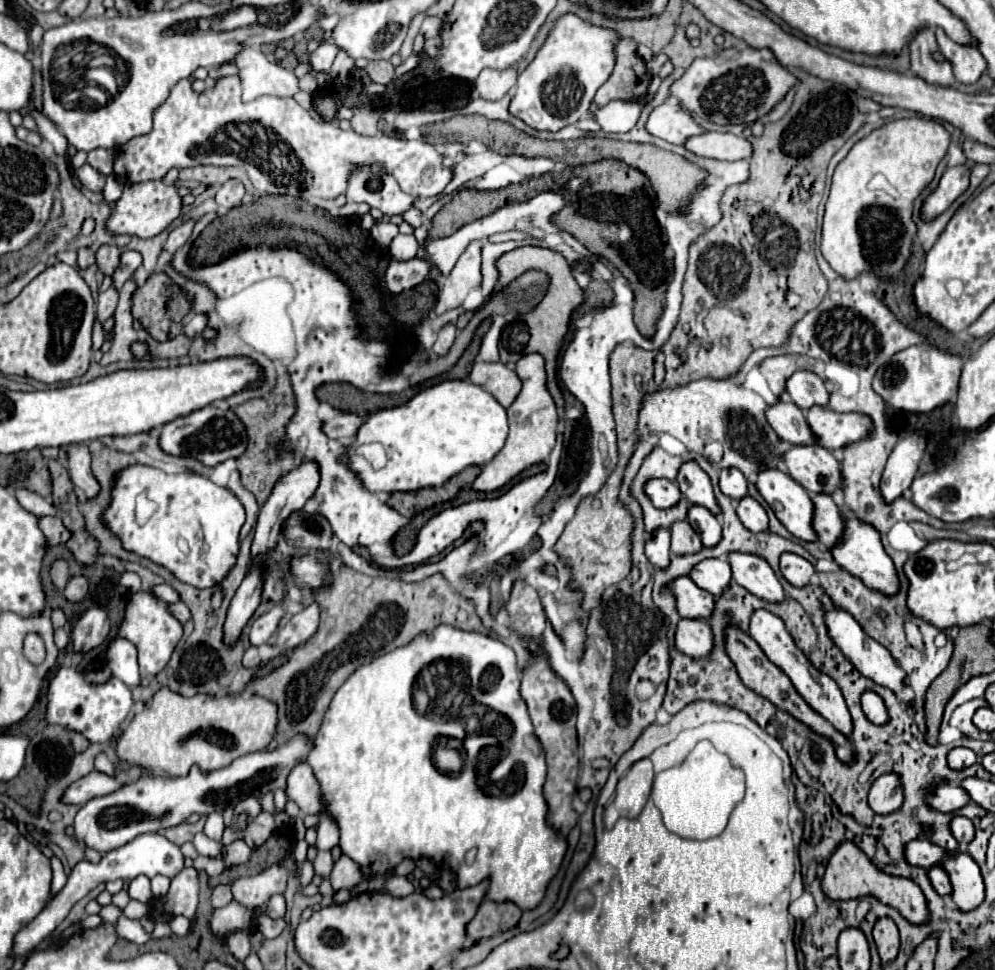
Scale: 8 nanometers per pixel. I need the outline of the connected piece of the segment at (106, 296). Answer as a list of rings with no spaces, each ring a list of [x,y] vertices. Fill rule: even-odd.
[[[113,286],[99,294],[99,300],[97,300],[97,320],[99,322],[105,322],[109,316],[113,316],[117,308],[117,298],[119,298],[119,292]]]

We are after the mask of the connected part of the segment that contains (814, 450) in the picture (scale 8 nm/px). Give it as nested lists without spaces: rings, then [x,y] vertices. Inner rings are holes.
[[[793,446],[783,460],[791,478],[809,494],[833,494],[841,488],[841,464],[823,446]]]

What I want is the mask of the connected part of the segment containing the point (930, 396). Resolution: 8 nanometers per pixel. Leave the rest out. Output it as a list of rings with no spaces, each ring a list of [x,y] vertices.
[[[917,344],[897,352],[891,362],[881,366],[873,380],[873,390],[891,406],[905,412],[931,412],[957,396],[963,358],[947,354],[931,344]]]

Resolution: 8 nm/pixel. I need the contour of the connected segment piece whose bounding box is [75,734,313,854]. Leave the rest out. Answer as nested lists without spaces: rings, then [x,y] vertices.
[[[297,734],[297,738],[291,738],[289,742],[273,750],[247,754],[221,770],[201,772],[199,766],[193,766],[187,776],[179,776],[179,778],[159,776],[159,774],[141,776],[135,782],[123,784],[113,794],[97,796],[89,800],[85,806],[81,806],[81,810],[75,816],[75,836],[81,842],[85,842],[89,848],[95,848],[97,852],[105,854],[109,850],[115,850],[131,842],[139,834],[179,826],[191,814],[209,816],[211,812],[223,812],[225,808],[237,804],[247,796],[257,798],[267,792],[285,788],[289,772],[299,762],[305,760],[311,748],[313,748],[313,740],[305,738],[303,734]]]

